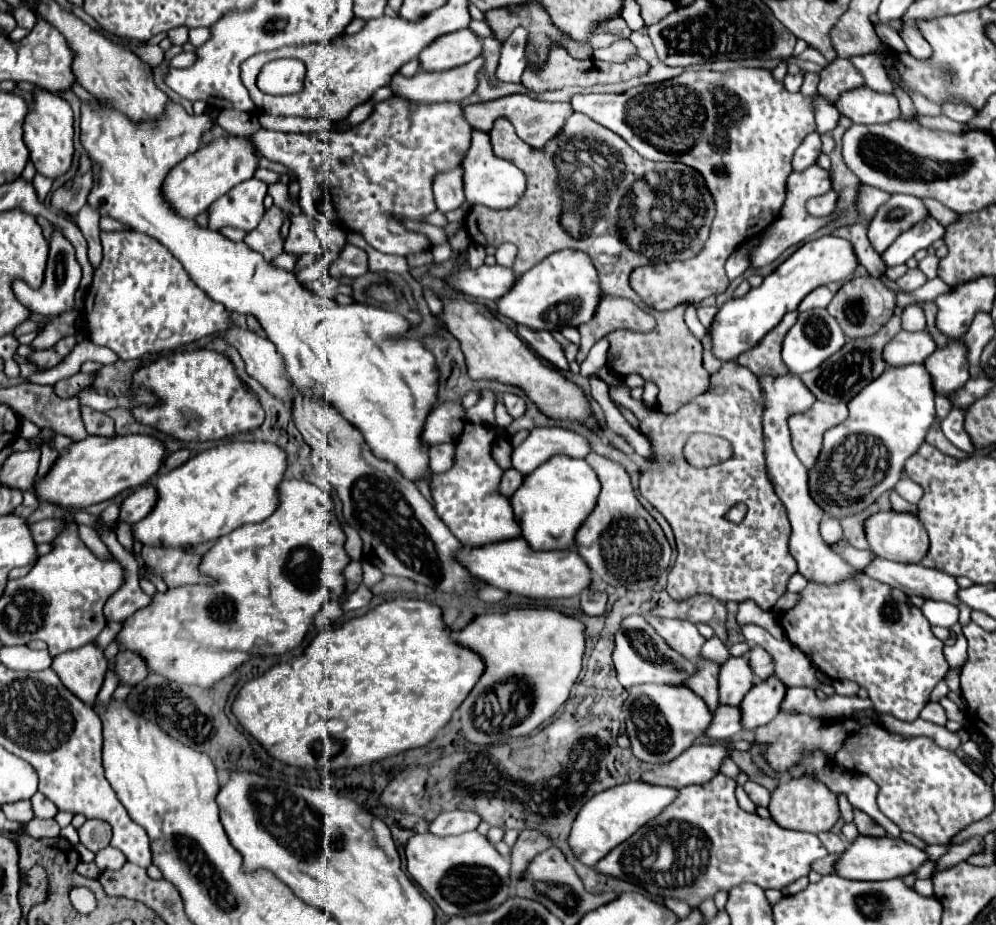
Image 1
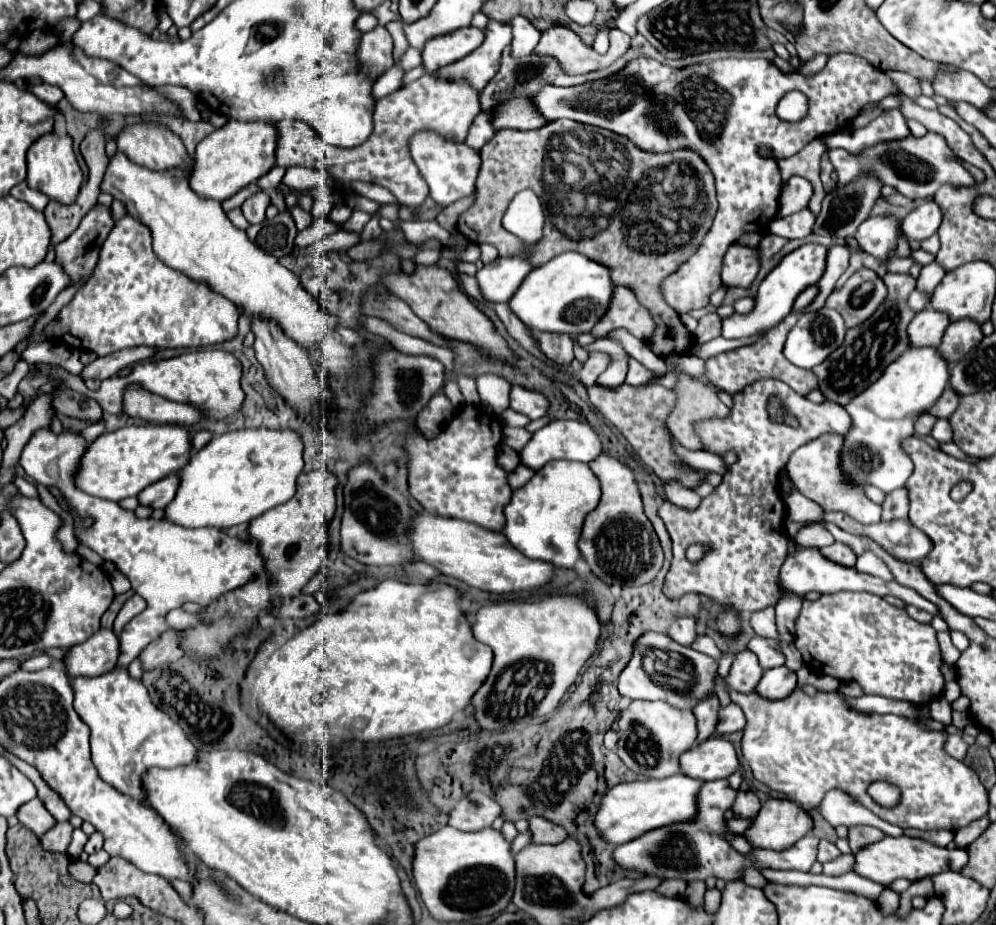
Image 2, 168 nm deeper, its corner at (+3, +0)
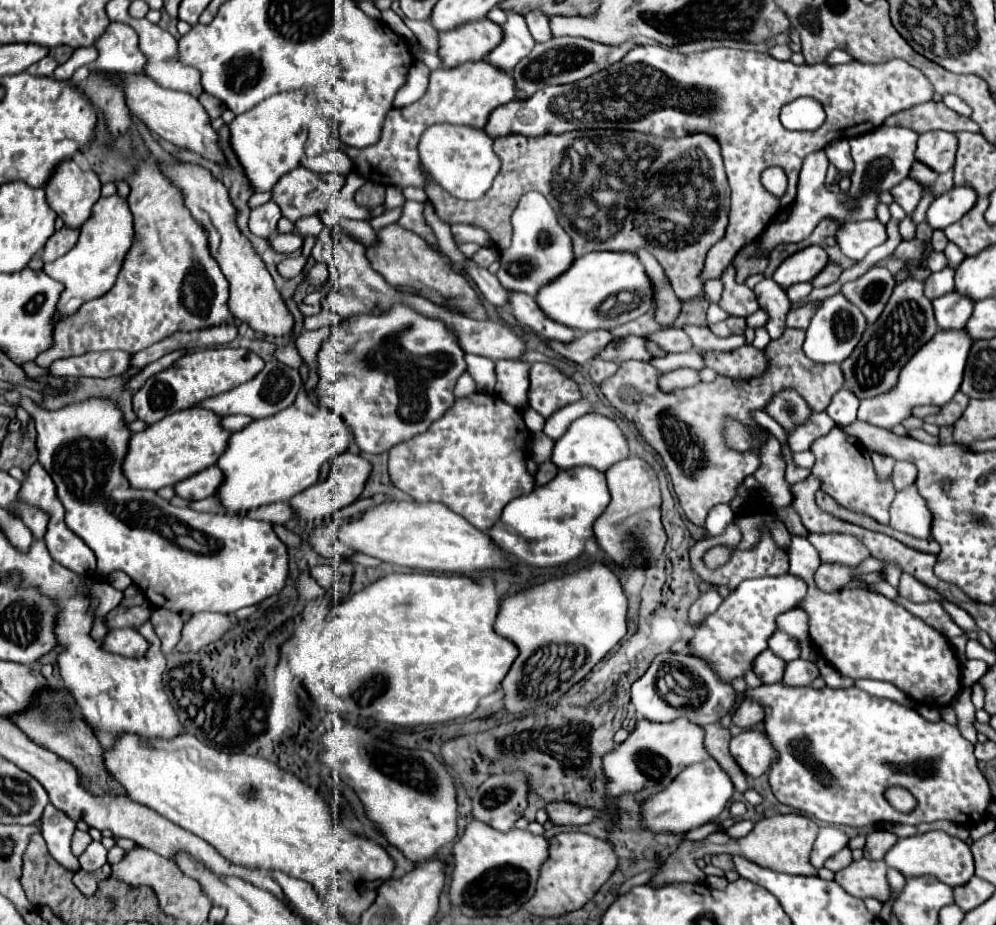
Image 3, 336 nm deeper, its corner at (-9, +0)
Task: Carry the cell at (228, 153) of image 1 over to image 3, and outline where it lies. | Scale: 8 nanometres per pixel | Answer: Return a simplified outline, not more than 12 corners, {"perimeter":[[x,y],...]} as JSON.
{"perimeter":[[278,93],[230,123],[254,193],[300,165],[317,114]]}

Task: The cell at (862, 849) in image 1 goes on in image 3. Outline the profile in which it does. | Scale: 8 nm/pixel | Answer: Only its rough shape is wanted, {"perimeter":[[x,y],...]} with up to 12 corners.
{"perimeter":[[928,831],[884,857],[906,879],[934,875],[956,887],[974,875],[970,847]]}

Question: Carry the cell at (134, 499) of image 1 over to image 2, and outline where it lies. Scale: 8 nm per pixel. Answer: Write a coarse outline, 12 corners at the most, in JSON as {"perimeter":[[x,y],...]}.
{"perimeter":[[178,475],[146,487],[138,495],[142,505],[166,507],[180,485]]}

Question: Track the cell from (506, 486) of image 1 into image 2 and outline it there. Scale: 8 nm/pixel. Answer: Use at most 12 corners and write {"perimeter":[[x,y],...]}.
{"perimeter":[[518,465],[508,475],[510,487],[526,485],[536,473],[526,465]]}

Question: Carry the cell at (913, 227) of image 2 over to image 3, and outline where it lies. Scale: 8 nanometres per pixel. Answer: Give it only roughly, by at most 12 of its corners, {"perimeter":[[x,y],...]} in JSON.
{"perimeter":[[954,187],[930,203],[926,223],[946,229],[974,207],[970,187]]}

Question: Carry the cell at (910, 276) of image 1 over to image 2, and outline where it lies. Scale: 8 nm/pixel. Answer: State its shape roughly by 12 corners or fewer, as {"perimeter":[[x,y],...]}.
{"perimeter":[[886,273],[884,307],[812,369],[848,405],[910,347],[916,279]]}

